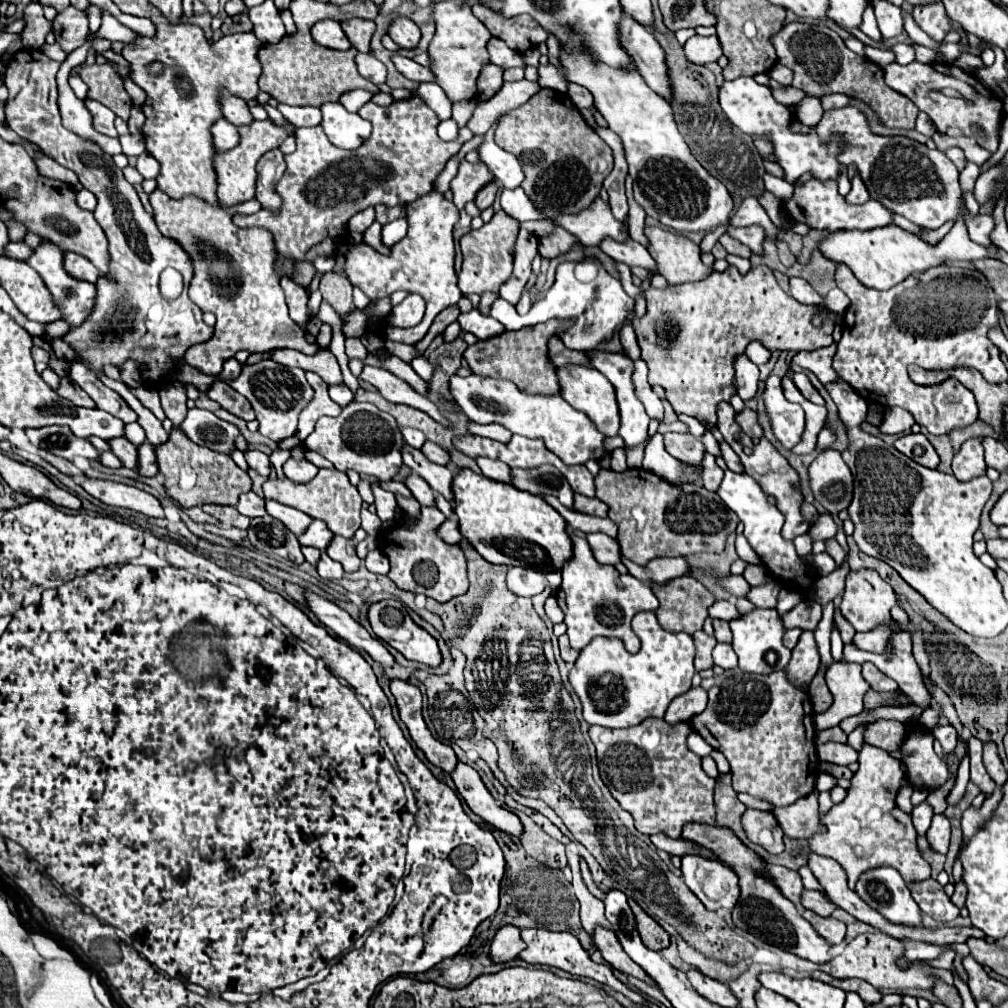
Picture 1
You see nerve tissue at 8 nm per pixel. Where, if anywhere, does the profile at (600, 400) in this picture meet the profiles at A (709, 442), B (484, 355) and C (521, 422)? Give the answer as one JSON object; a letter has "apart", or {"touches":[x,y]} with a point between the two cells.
{"A":"apart","B":{"touches":[557,381]},"C":{"touches":[583,412]}}

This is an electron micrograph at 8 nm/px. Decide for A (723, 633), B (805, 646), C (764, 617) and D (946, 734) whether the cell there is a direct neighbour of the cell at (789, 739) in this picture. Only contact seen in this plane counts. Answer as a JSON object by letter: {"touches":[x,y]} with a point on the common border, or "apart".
{"A":"apart","B":{"touches":[792,681]},"C":{"touches":[759,674]},"D":"apart"}

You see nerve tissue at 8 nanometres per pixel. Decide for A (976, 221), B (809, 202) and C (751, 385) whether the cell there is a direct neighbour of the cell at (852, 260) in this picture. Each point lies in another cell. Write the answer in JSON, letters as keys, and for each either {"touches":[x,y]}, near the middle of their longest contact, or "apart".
{"A":{"touches":[969,235]},"B":{"touches":[861,230]},"C":"apart"}

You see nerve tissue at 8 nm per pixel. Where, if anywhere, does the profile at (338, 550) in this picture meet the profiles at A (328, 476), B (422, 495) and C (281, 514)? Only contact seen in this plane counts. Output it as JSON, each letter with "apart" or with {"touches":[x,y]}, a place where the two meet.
{"A":{"touches":[343,536]},"B":"apart","C":"apart"}

